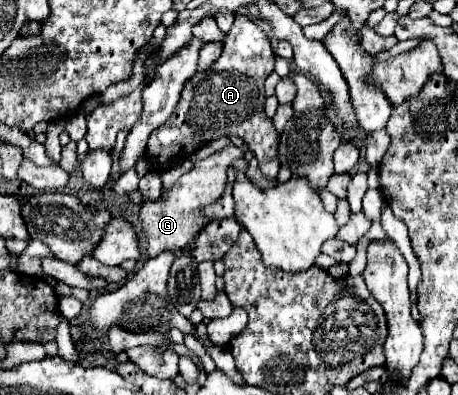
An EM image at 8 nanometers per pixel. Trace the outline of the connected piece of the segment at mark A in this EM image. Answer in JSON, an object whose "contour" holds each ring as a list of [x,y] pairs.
{"contour":[[[236,16],[230,32],[224,38],[224,50],[222,50],[220,58],[214,62],[214,66],[210,70],[196,72],[186,82],[186,86],[182,90],[182,96],[180,96],[180,102],[176,106],[176,114],[172,114],[170,120],[166,120],[160,128],[156,128],[150,134],[150,140],[148,140],[148,146],[146,146],[146,154],[150,158],[152,168],[154,170],[156,168],[158,170],[166,170],[168,166],[172,166],[176,162],[182,162],[184,158],[190,158],[192,154],[196,154],[196,150],[200,146],[208,144],[214,138],[220,138],[220,136],[240,136],[248,144],[248,150],[254,152],[254,156],[256,156],[256,160],[258,160],[258,164],[262,168],[262,174],[266,178],[274,178],[278,174],[278,168],[280,168],[280,162],[276,158],[278,132],[276,132],[272,120],[264,112],[266,94],[262,90],[264,80],[266,80],[266,76],[272,70],[274,70],[274,52],[272,52],[268,34],[252,18],[248,18],[248,16]]]}

